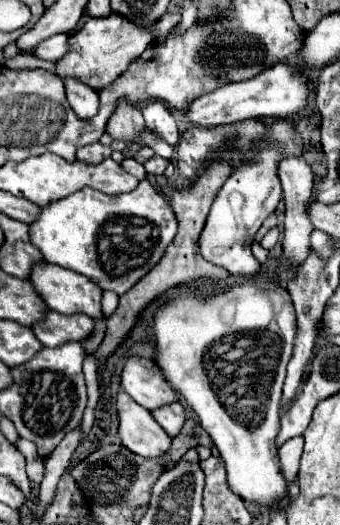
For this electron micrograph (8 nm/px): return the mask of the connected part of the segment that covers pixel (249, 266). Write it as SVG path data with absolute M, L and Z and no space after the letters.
M276 122L270 128L268 136L264 138L264 144L256 152L256 156L248 160L246 164L242 164L226 180L226 184L220 188L210 208L206 226L198 240L198 248L208 262L222 266L230 274L236 274L236 276L238 274L254 276L258 272L260 262L252 256L250 244L254 242L254 234L262 226L264 218L268 218L276 210L278 202L282 200L282 188L280 188L276 170L278 170L280 160L292 154L294 156L302 154L302 138L292 130L290 122Z

